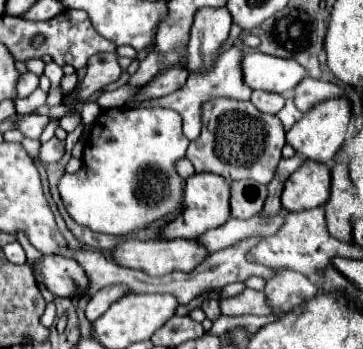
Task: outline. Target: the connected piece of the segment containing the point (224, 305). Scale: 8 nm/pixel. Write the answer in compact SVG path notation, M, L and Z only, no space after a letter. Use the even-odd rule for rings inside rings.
M246 288L242 294L238 294L234 298L222 300L220 308L222 308L222 314L226 314L226 316L246 316L246 314L270 316L270 314L276 314L268 304L266 294L250 290L250 288Z

